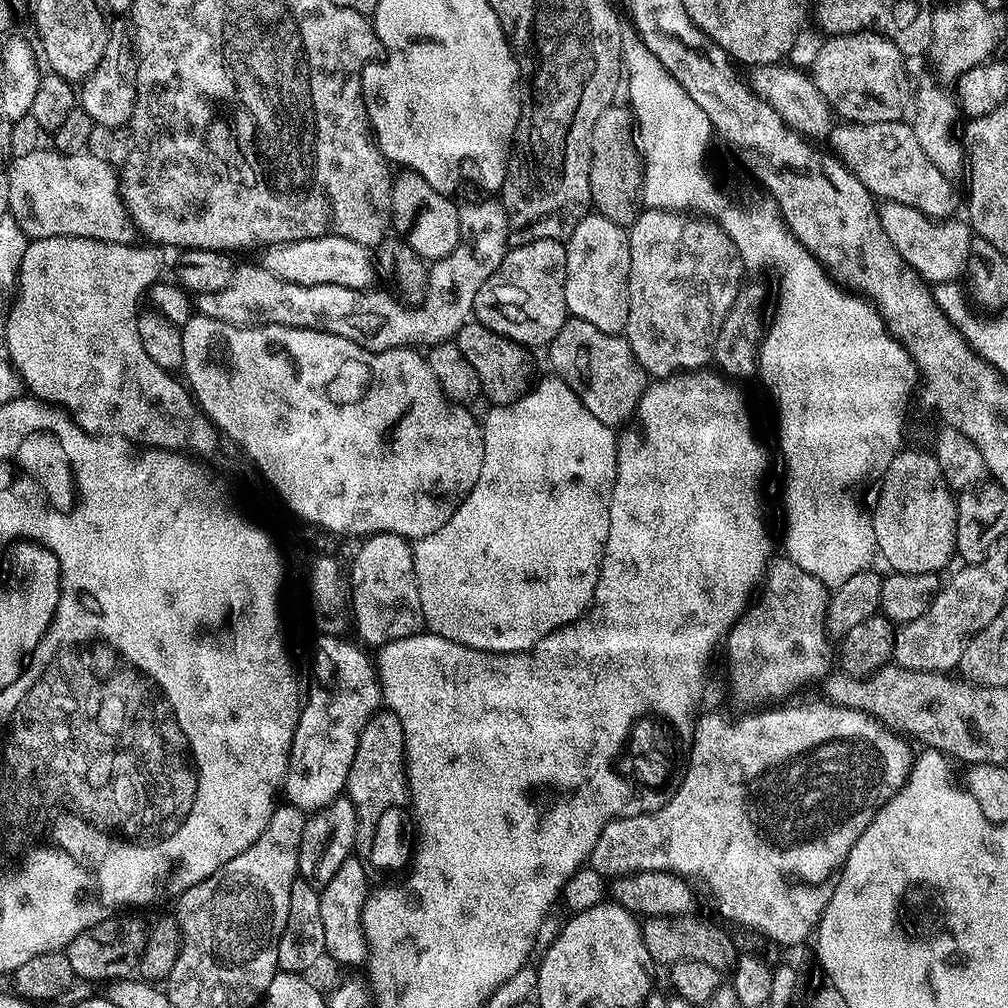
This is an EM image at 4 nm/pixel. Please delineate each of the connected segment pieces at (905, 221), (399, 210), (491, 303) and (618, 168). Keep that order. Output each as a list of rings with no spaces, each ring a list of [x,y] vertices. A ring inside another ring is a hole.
[[[891,202],[883,205],[880,221],[883,232],[890,238],[903,260],[927,283],[949,283],[955,281],[960,272],[963,273],[972,252],[970,244],[974,241],[971,227],[965,221],[962,223],[956,221],[956,218],[948,218],[939,222],[910,206]]]
[[[404,170],[392,182],[392,211],[390,224],[400,228],[404,220],[412,220],[406,242],[425,262],[446,258],[460,245],[460,210],[443,196],[440,188],[431,188],[418,173]]]
[[[535,240],[517,248],[509,247],[502,258],[495,274],[485,282],[476,295],[474,316],[479,323],[507,340],[513,340],[529,350],[543,349],[551,344],[552,339],[562,330],[562,326],[570,318],[566,306],[566,254],[567,247],[559,240]]]
[[[613,106],[598,114],[598,122],[594,122],[592,131],[592,157],[588,169],[592,208],[599,215],[610,218],[610,222],[631,226],[642,211],[644,170],[634,135],[634,117],[627,107]]]

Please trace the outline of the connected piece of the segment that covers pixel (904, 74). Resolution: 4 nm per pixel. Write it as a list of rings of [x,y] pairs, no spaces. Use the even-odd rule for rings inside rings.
[[[871,30],[850,36],[829,35],[827,39],[812,60],[810,75],[826,102],[832,107],[833,113],[837,117],[844,116],[840,118],[853,124],[903,121],[909,115],[910,105],[914,100],[914,84],[908,81],[908,72],[904,69],[906,57],[901,54],[892,39]]]

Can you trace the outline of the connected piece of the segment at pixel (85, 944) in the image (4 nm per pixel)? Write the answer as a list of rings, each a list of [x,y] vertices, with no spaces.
[[[114,914],[108,920],[99,920],[96,924],[91,924],[68,944],[66,951],[73,977],[115,982],[131,977],[139,969],[140,959],[148,941],[146,924],[132,916],[120,915]]]

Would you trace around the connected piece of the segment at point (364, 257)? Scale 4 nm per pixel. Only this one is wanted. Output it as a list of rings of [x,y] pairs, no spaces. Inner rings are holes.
[[[319,236],[309,240],[295,240],[289,244],[270,244],[263,249],[262,266],[278,278],[298,286],[346,286],[368,290],[372,284],[372,260],[365,245],[341,236]]]

